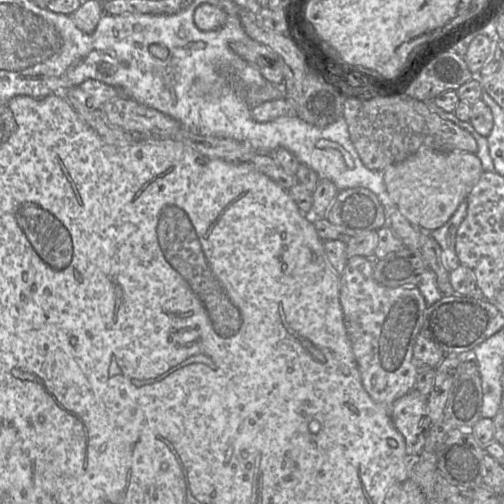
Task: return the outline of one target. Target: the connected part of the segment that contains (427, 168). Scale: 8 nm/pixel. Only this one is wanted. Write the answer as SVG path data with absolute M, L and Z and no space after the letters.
M420 149L382 171L388 195L399 212L421 230L429 231L443 226L451 218L483 172L481 160L474 153L433 149Z

